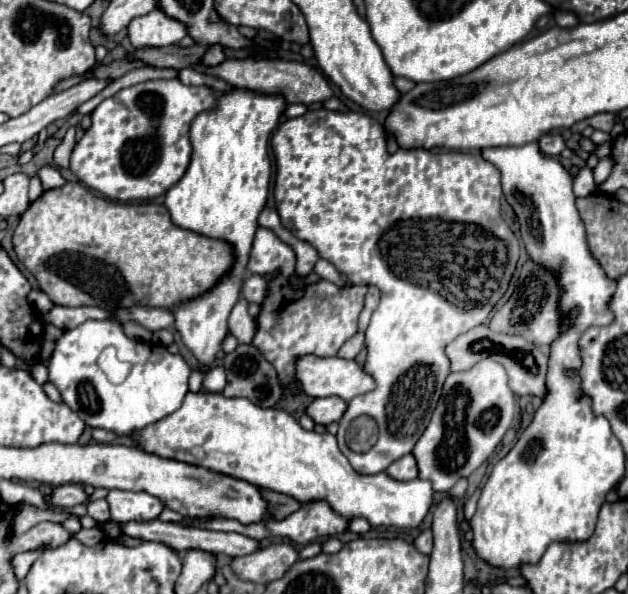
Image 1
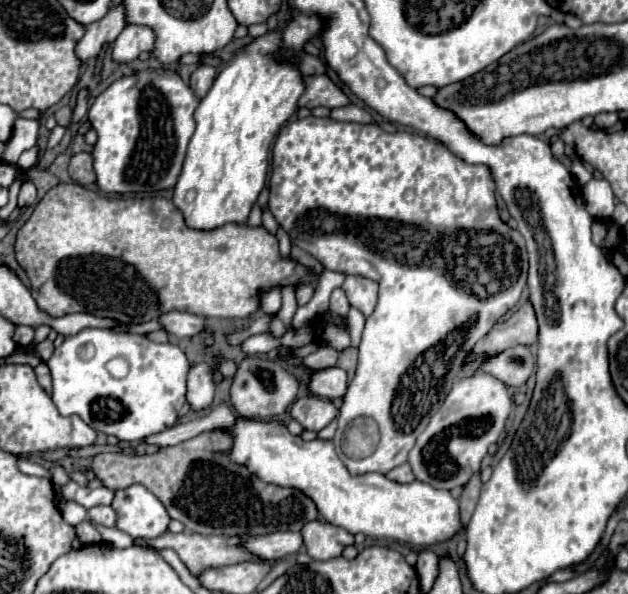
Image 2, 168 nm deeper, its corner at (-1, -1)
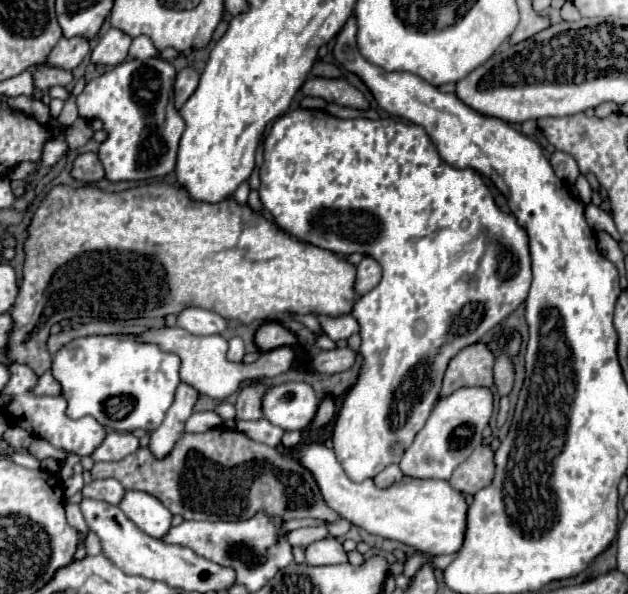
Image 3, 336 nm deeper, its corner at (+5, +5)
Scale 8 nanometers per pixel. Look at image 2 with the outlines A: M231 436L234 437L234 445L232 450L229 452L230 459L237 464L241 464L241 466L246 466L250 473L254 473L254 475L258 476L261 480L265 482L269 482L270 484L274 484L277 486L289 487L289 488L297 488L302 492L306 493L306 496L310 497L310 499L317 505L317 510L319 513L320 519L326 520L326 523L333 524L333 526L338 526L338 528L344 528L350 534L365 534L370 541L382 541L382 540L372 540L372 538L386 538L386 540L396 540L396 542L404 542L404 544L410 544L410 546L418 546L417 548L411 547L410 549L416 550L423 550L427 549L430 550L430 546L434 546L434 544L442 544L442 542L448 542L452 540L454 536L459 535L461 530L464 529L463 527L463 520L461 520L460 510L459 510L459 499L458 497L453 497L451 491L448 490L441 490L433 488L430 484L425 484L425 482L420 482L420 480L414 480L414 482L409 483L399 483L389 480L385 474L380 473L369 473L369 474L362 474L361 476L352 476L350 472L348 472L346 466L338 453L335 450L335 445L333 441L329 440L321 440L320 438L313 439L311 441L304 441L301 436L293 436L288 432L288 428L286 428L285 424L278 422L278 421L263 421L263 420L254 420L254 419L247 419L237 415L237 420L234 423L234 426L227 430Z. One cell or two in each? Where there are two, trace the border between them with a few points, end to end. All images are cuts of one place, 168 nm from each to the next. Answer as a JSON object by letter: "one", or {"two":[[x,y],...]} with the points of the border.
{"A":"one"}

